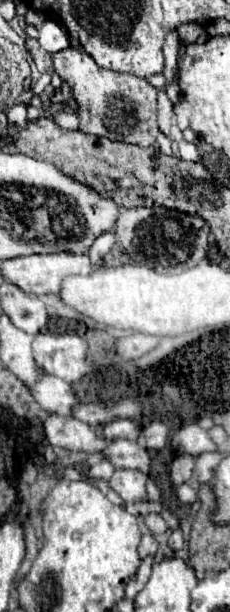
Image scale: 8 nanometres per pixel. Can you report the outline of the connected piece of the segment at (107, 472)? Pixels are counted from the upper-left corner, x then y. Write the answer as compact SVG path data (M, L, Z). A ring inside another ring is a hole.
M104 460L104 462L96 464L96 466L92 466L92 468L88 470L88 474L90 474L90 476L94 476L94 478L110 480L110 478L112 478L112 474L114 474L114 466L112 466L108 460Z

